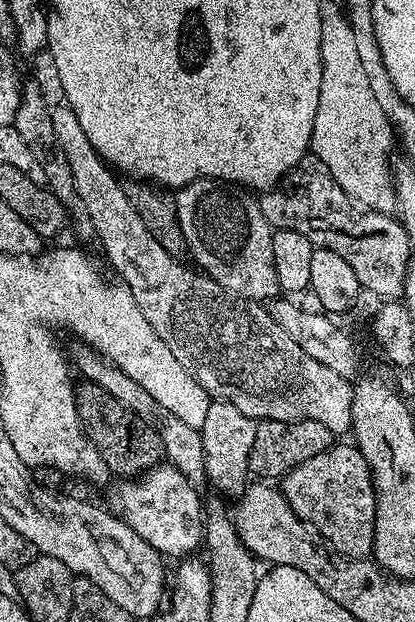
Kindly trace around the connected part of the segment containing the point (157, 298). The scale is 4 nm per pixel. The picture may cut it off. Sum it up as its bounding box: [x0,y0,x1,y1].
[51,104,353,436]

